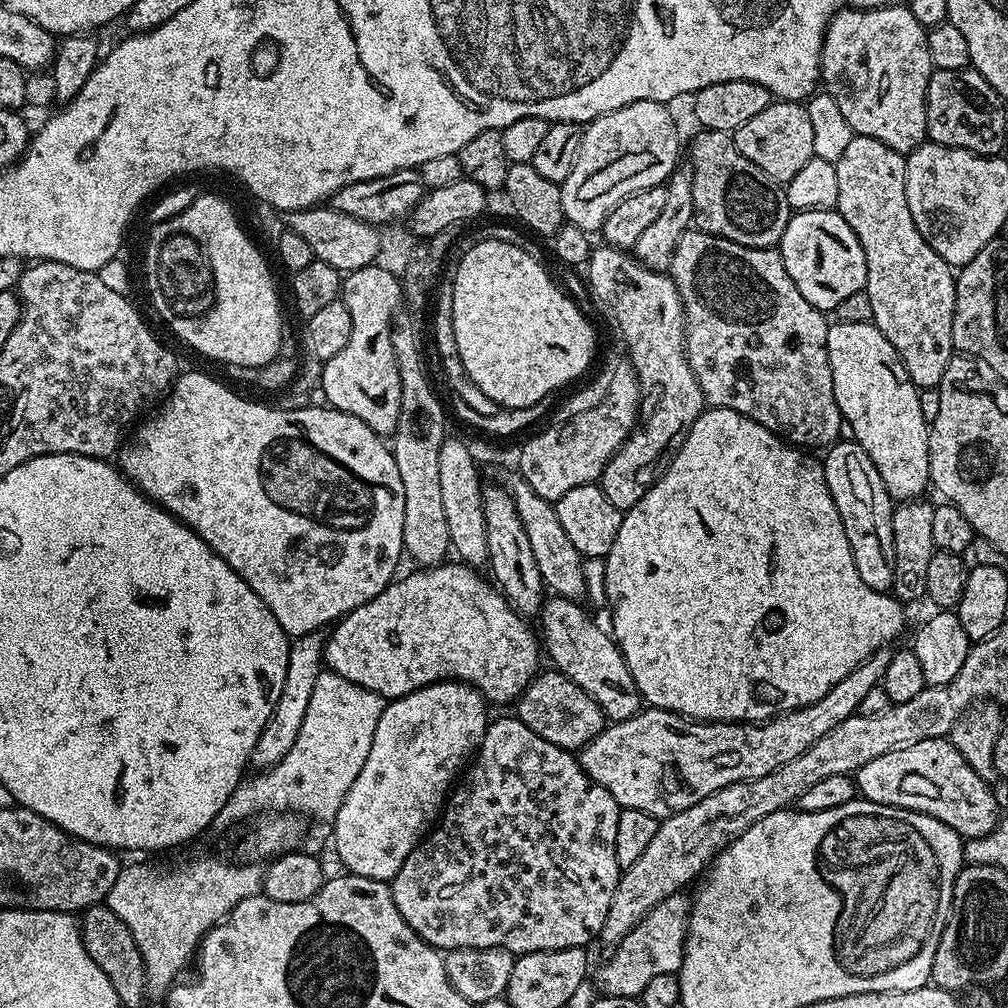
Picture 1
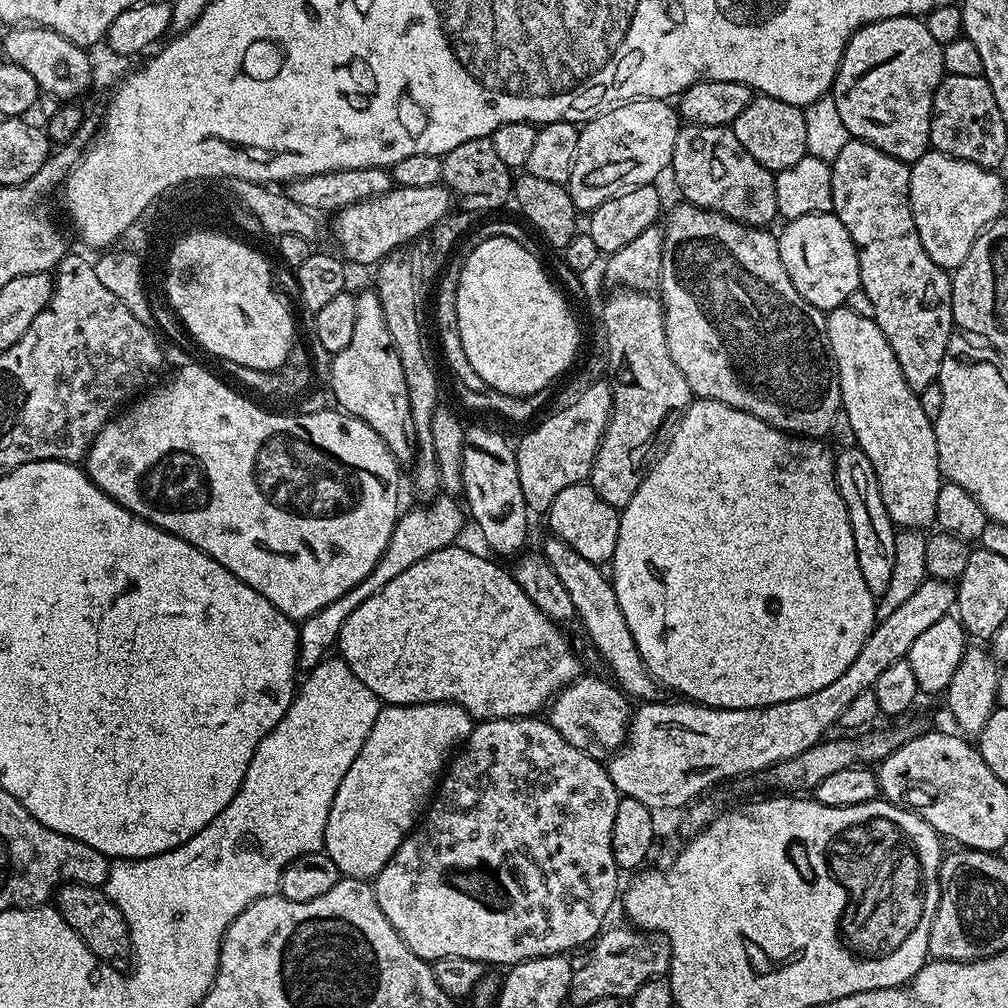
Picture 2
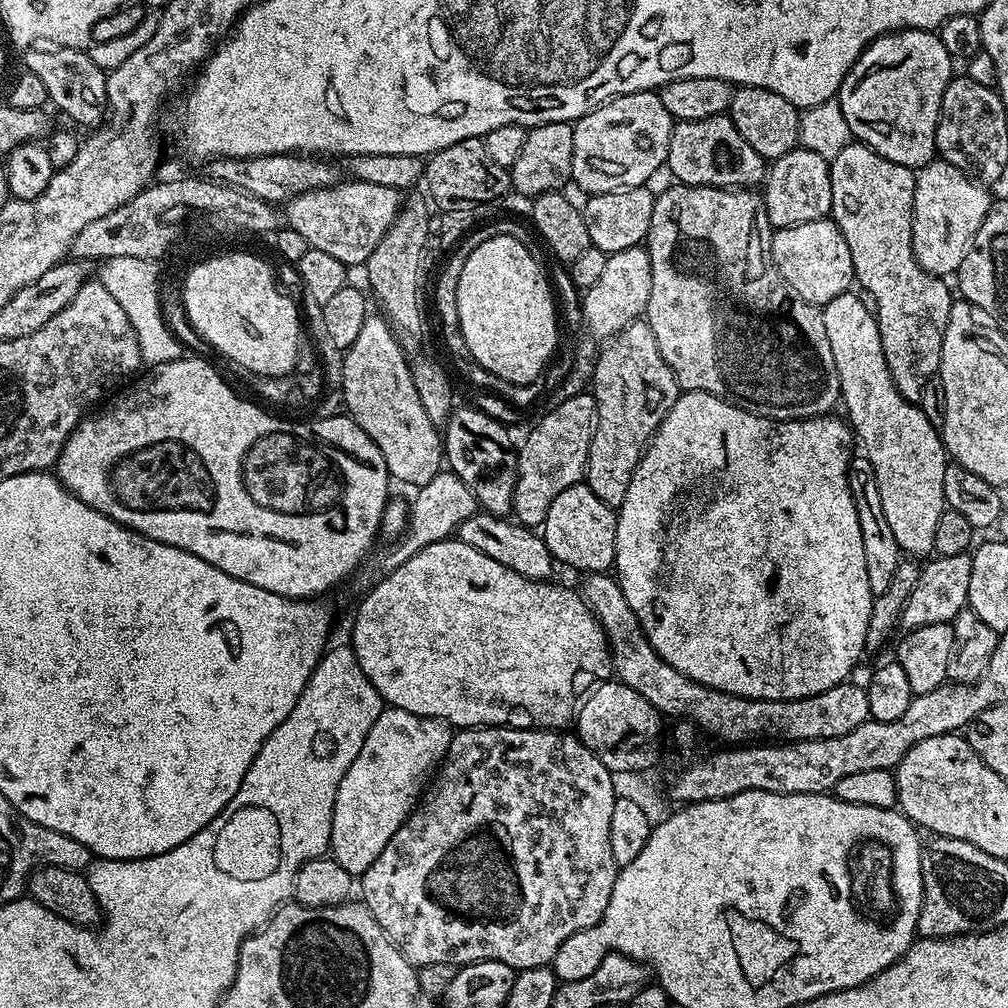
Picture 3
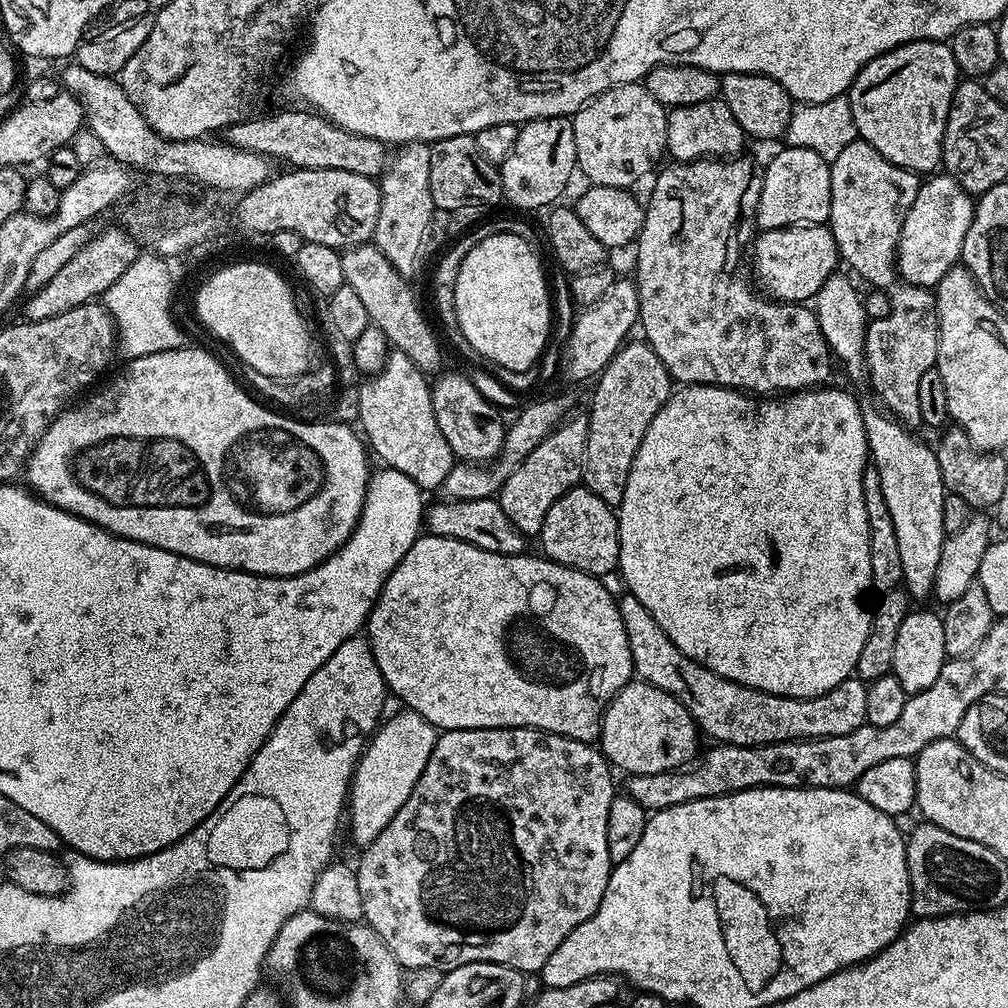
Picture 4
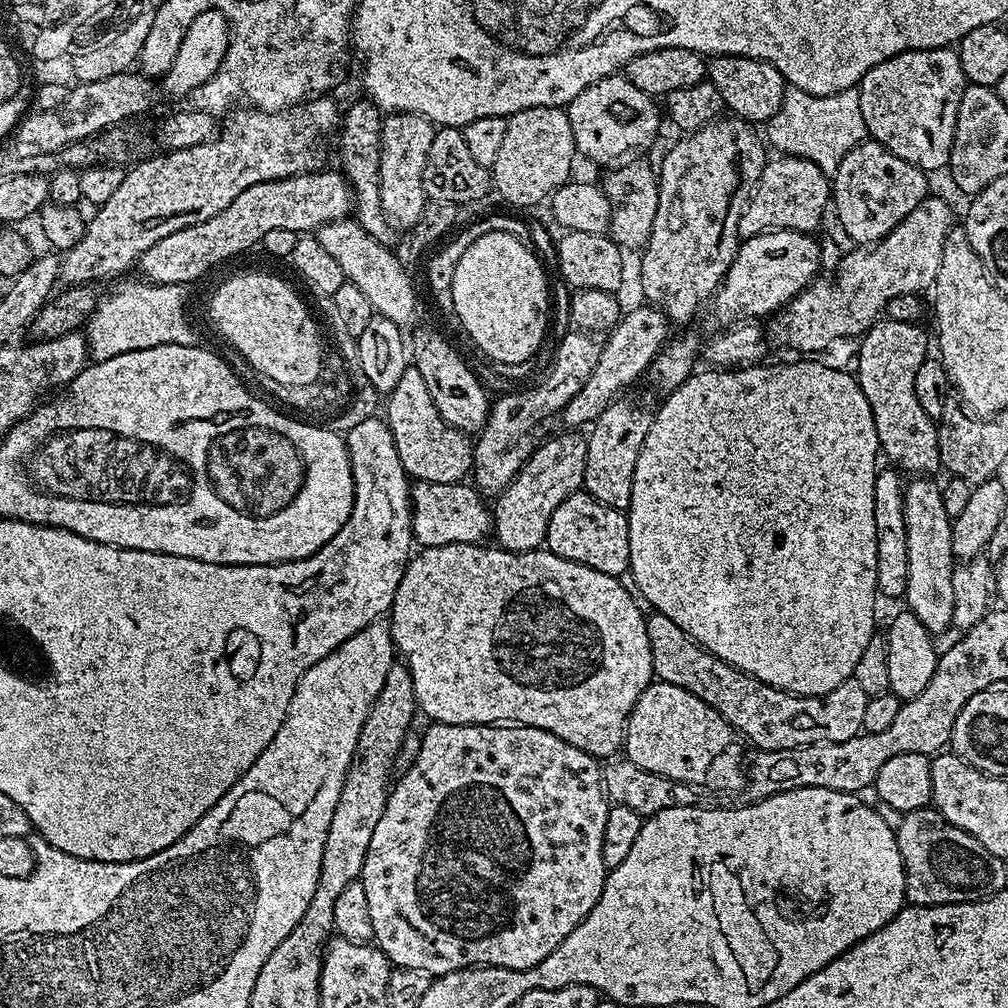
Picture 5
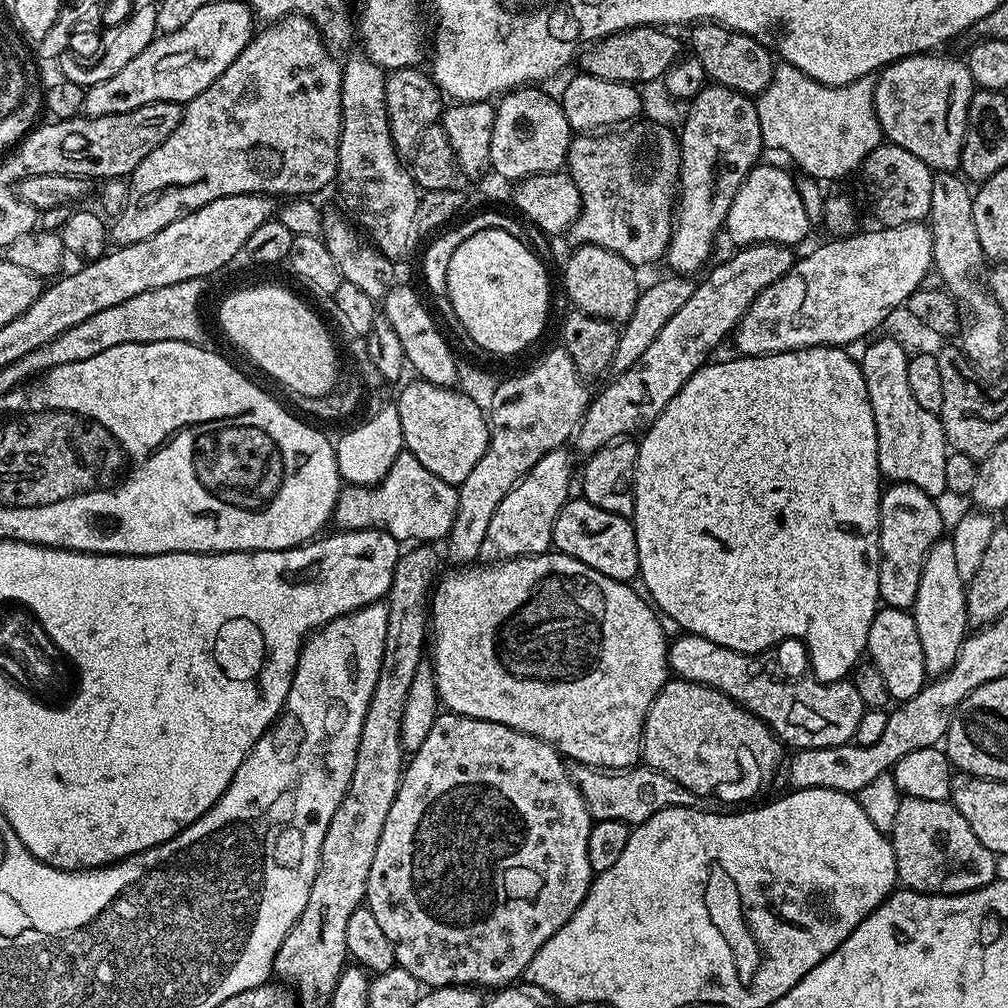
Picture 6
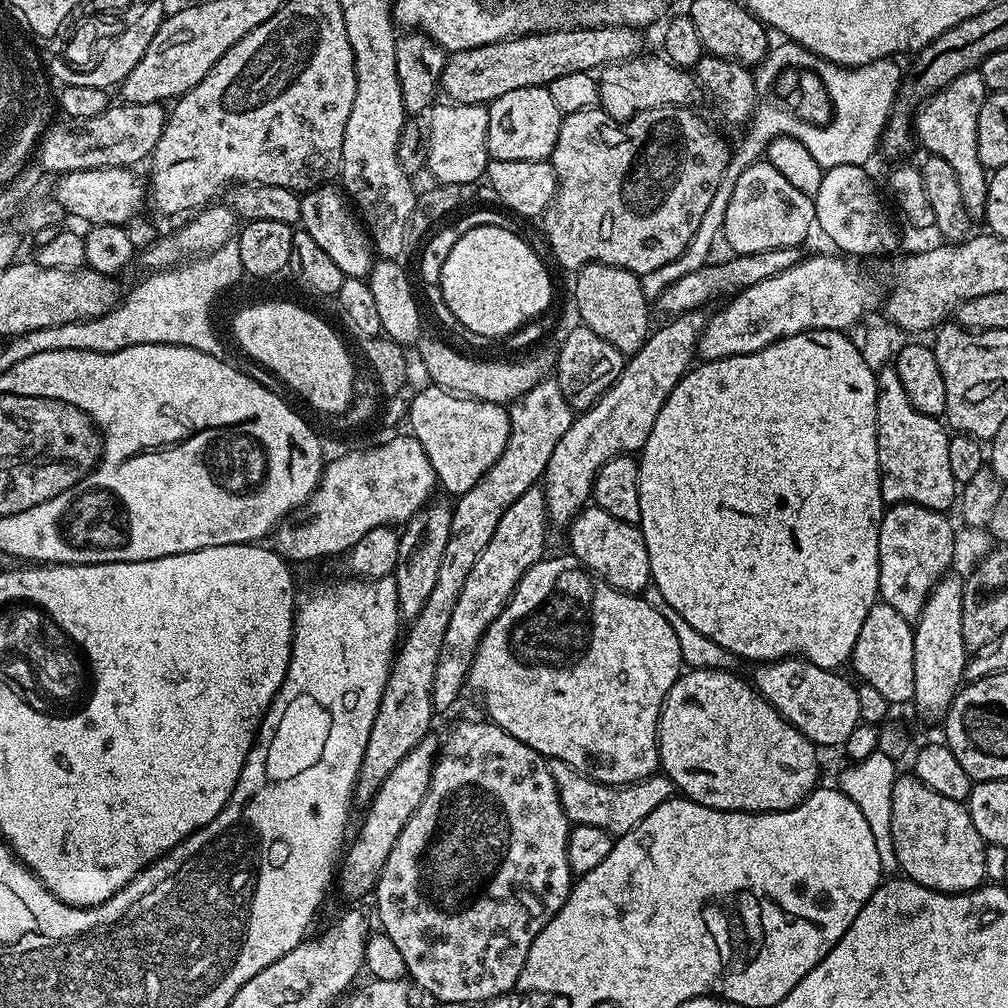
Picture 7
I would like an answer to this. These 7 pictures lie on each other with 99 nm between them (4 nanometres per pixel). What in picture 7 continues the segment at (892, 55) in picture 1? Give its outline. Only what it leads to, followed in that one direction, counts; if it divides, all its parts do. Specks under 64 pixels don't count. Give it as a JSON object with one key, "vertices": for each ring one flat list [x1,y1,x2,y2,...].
{"vertices":[[979,71,967,72,942,90,932,93,919,105,914,116,914,136,925,153,943,158,958,174,958,187,962,190,962,202,969,217,984,215,989,173,978,158,978,110,982,110,984,97,989,93]]}

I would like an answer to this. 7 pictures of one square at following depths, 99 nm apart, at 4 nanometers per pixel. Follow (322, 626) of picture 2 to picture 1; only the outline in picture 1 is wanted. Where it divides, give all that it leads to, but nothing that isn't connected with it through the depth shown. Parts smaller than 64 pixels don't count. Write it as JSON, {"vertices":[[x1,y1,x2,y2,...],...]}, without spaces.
{"vertices":[[323,631,311,632,295,637,288,645,288,661,286,662,286,682,282,682,282,694,270,714,266,726,262,726,262,734,252,751,251,767,256,770,267,770,278,763,288,753,290,746,298,738,298,730,302,730,302,722,306,718,306,706,310,706,310,694,314,694,314,682,318,682,318,674,325,667,324,646,326,636]]}

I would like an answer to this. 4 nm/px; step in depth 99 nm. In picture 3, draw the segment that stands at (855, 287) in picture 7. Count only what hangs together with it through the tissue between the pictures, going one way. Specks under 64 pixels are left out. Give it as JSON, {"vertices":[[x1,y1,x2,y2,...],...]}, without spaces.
{"vertices":[[934,158,929,164,916,172,916,189,912,203,912,245,918,266,932,276,948,278,948,275,959,273,962,258,966,258,966,250,972,245,978,226,982,226,982,218,986,218,988,208,993,204,993,197,988,197,989,189,975,181,972,177,950,166,946,161]]}

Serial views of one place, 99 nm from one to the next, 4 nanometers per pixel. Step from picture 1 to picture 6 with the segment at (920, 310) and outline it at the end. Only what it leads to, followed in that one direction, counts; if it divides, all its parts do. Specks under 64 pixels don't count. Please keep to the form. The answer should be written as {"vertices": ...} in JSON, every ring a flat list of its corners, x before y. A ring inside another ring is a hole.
{"vertices":[[883,142,864,158,863,172,864,184,872,195,872,204,880,222,888,226,903,226,927,217,934,172,926,162,922,162,922,158,914,158,914,154,910,154,910,150,902,150,902,146],[879,339,871,341,873,344,865,350,864,357,862,355,859,357,858,363,866,382,866,394,870,394,870,410,874,410,880,475,885,481,918,486,918,490,922,490,926,495,940,498,940,495,945,495,948,492,946,458,950,451,950,445,944,436,944,427,939,415,930,410,922,410,922,406,918,406,918,401,910,391,910,382,906,375,910,353,896,340]]}

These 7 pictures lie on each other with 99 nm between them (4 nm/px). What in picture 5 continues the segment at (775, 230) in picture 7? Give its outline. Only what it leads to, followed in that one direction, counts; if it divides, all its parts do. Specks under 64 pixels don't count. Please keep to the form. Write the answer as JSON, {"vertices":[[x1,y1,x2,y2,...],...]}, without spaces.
{"vertices":[[777,155,769,159,764,165,760,181,756,183,756,189,752,192,748,204,744,208,742,218,738,218,738,234,741,241,749,240,751,236,757,236,763,232,770,232,778,228,789,228,792,232,815,233,816,227,824,220,824,211,830,208,830,176,824,173,814,164,801,157]]}

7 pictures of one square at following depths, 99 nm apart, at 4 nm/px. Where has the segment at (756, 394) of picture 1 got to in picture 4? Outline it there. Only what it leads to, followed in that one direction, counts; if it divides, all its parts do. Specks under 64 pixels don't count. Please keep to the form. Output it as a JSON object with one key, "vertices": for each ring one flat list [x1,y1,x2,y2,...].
{"vertices":[[740,154,735,158,692,160,688,164,672,162,669,163,669,168,657,178,656,185,652,188,652,197,646,200,642,230,634,241,634,249,636,248,634,283,640,295,638,324,641,329,644,327,643,339,652,347,654,354,658,354,662,366,666,366,668,375,677,385,716,384,720,388,734,388,745,394,787,394,815,390,831,381,828,379,832,376,832,364,834,365,832,350,828,347,826,338,820,333,815,311,800,302,771,299,761,294,755,287,752,289,748,284,736,284,736,267,739,266,740,259,744,256,744,247,747,244,749,247,754,236,758,198,762,194,762,182,764,181,761,165,756,165,750,157,744,155]]}

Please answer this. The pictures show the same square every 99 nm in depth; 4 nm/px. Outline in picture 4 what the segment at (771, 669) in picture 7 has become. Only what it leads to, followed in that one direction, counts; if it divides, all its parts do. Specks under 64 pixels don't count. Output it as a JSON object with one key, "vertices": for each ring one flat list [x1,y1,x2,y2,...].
{"vertices":[[630,594,619,597,620,613,622,614,622,626,626,626,626,638,630,642,630,654,632,655,632,671,645,684,652,684,658,690,666,690,690,714,696,719,696,725,705,737,713,736,713,741,720,744,741,744,753,748,755,744,780,744,784,740,820,740,824,736,845,736,854,730,858,730,866,723,866,684,859,678,843,680,834,690,830,690,821,696,815,696,809,700,799,700,793,696,775,696,762,690,754,690,750,686,742,686,733,680,722,678,714,674,705,664,694,662,666,638,666,630,654,622,650,610,638,602]]}

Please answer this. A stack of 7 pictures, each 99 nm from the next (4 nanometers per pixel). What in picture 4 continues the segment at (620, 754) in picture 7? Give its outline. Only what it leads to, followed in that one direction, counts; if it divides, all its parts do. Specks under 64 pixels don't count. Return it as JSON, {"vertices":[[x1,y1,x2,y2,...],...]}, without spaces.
{"vertices":[[422,534,406,550,406,558,386,578,382,590,372,607,366,625,366,639,374,654,378,670,382,670,385,689,405,700,411,711,417,712,437,730,453,728,537,728,543,732,553,732,568,736,571,740,592,742,600,734,600,718,609,700,626,687,633,679,630,642,626,638,626,626,622,626,622,614,617,597,608,593,603,579,597,578,577,568,567,568,543,555,498,554,482,550,464,540,442,538]]}

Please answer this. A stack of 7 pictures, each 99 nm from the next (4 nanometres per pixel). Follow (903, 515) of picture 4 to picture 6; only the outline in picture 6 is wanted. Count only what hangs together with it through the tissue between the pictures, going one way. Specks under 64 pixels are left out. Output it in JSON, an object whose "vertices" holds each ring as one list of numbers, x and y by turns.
{"vertices":[[941,538,932,545,922,566,922,578,918,578,918,594,911,606,911,614,918,626,918,638,922,642,922,654,929,677,935,678,954,666,964,637,969,635,967,616,966,581,958,574,954,563,954,546,951,539]]}

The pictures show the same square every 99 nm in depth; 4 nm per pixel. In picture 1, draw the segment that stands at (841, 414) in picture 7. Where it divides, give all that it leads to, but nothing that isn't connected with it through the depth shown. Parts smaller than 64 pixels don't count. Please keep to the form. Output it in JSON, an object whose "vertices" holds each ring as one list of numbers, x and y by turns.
{"vertices":[[705,407,700,417,690,426,690,430,684,433,679,441,680,449,671,453,666,467,657,476,654,483,648,487,646,494,628,512,623,513,618,526,618,538,614,538,614,546,610,546,608,555,604,560,604,595,606,604,612,607,612,624,610,623,610,635,624,656,626,666,634,678,634,682,640,691,640,699,645,705,661,708,667,712,676,712,680,716,687,716,689,720,697,722,763,722,771,720,773,716,779,716,782,712,793,712,795,708,804,708,807,704,818,702,818,698,826,698,850,670,854,670,863,660,868,660,880,648,891,645,892,639,904,628,905,605,888,592,875,592,862,582,862,577,854,566,854,558,850,550,850,542,846,542,846,530,842,530,842,518,838,514,838,506,834,506,834,498,826,486,826,474,824,465,815,455,809,454,803,447,793,446,787,440,781,438,777,433,770,431,766,426,738,414,734,410,725,408]]}

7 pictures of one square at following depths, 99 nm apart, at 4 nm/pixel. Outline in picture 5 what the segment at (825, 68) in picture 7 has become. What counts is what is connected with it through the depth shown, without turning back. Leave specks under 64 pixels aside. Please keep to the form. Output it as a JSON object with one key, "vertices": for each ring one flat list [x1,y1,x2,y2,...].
{"vertices":[[787,87,784,92,782,106,766,122,764,134,767,143,776,148,781,155,801,157,814,162,816,166,829,176,835,175,842,158,867,139,865,119,862,116,860,91,857,87,847,88,834,95,814,96,806,94,801,88]]}

